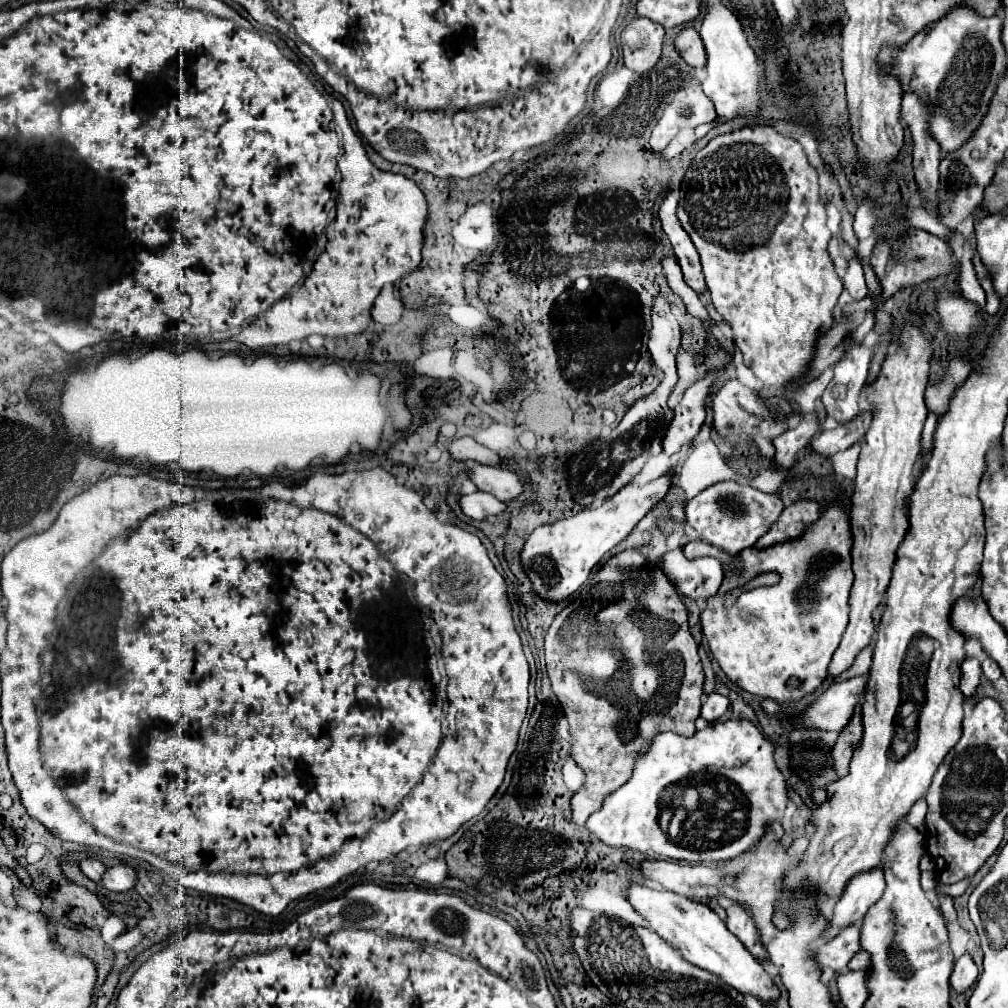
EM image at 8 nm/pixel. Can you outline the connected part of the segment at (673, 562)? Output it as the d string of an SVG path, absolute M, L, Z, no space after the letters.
M682 548L666 552L654 566L666 574L678 594L692 600L710 600L716 596L724 578L716 558L688 560Z

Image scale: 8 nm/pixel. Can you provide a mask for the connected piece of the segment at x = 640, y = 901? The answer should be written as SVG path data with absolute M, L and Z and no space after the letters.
M638 882L628 886L626 900L648 922L648 928L666 940L666 944L670 944L686 962L720 976L728 986L736 988L744 996L754 996L762 1004L772 1004L780 998L774 978L744 948L744 944L728 932L726 924L710 906L674 892L654 890Z

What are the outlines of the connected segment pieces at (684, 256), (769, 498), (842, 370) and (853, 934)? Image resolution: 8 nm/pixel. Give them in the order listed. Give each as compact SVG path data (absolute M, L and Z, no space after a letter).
M674 190L666 192L662 206L658 210L658 220L662 224L664 234L668 236L674 254L678 258L678 264L682 268L684 274L684 282L698 294L702 296L704 292L708 292L708 286L704 282L704 272L702 272L702 264L700 264L700 256L690 240L690 236L686 234L686 230L680 226L678 218L676 218L676 206L678 206L678 196Z
M724 480L708 486L698 496L686 502L684 522L696 532L698 540L708 542L730 556L738 556L742 550L752 548L756 540L770 530L784 510L784 502L778 494L766 494L750 484Z
M856 344L848 348L846 356L834 366L834 378L822 396L828 418L846 424L862 414L860 396L868 382L870 360L872 352L868 352L862 344Z
M850 926L842 930L834 940L814 948L814 958L822 972L832 970L834 974L846 972L846 964L860 950L858 944L858 926Z

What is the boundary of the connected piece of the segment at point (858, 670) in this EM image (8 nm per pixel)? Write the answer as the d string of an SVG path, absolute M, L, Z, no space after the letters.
M866 646L864 652L860 652L856 656L856 662L848 668L848 672L840 674L838 680L848 680L848 678L854 678L854 676L868 676L870 664L872 664L872 646Z

